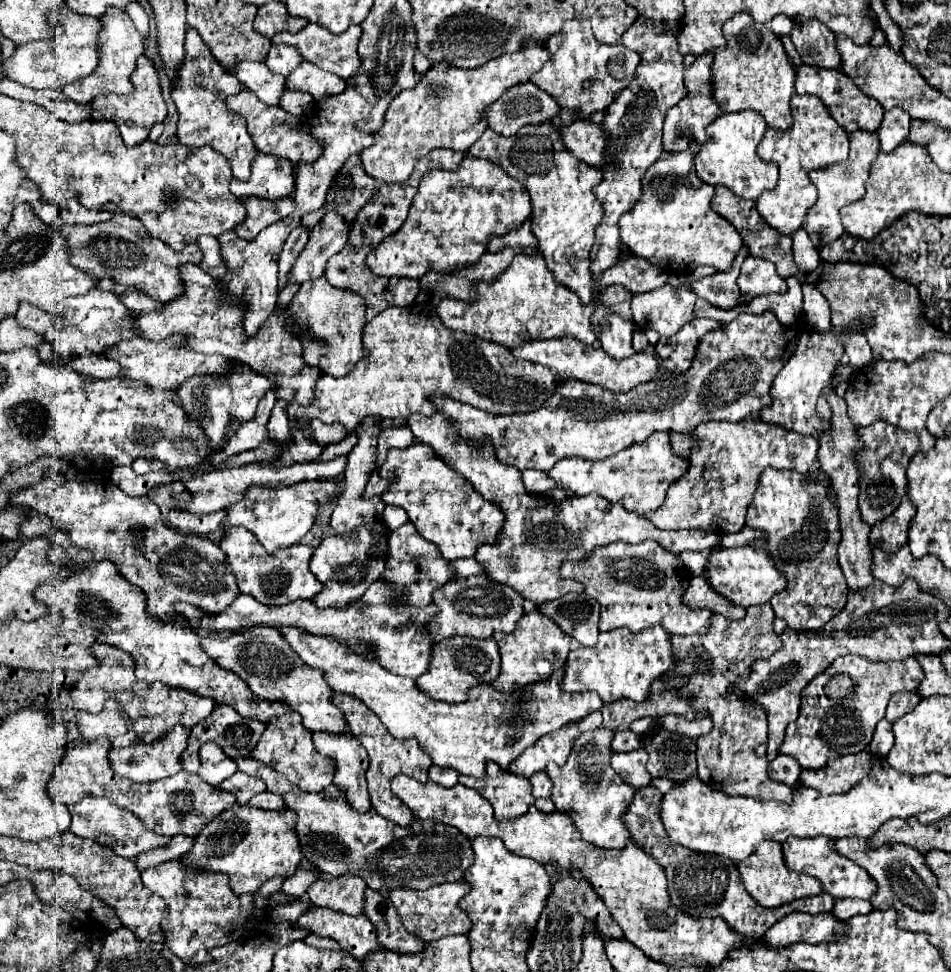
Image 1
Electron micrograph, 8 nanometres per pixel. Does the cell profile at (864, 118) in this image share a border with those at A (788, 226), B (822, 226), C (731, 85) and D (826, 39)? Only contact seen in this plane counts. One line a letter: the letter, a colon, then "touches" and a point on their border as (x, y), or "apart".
A: touches (826, 109)
B: touches (862, 130)
C: touches (794, 79)
D: touches (821, 67)

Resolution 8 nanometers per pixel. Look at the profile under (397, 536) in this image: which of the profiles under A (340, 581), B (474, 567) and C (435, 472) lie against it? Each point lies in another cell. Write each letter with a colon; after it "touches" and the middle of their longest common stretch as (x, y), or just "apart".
A: touches (385, 565)
B: touches (453, 569)
C: touches (430, 542)

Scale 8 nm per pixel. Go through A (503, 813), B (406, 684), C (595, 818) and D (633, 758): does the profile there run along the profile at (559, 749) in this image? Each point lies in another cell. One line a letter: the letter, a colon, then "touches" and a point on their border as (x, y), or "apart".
A: touches (518, 774)
B: touches (539, 739)
C: touches (568, 756)
D: apart

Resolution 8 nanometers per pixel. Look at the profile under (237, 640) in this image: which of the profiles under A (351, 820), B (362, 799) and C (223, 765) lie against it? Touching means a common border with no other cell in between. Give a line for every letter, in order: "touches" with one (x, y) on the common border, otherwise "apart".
A: apart
B: touches (330, 732)
C: apart

